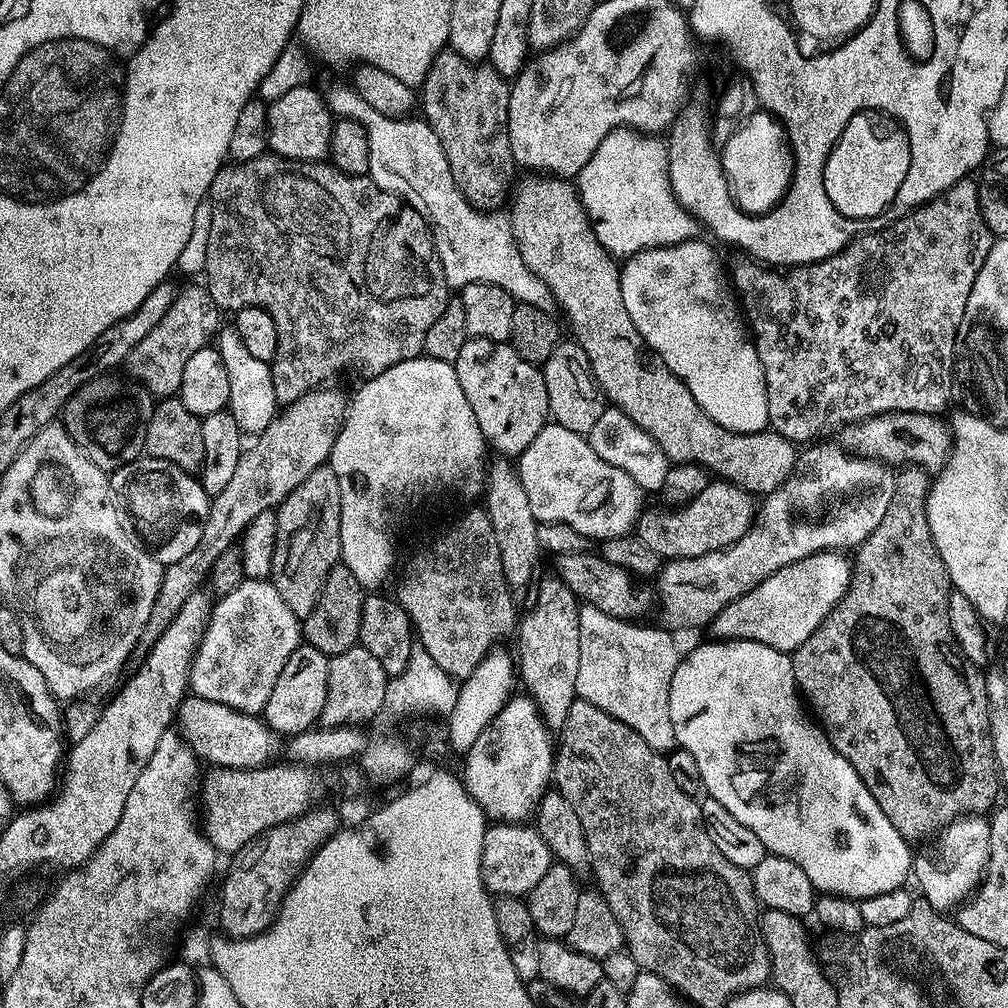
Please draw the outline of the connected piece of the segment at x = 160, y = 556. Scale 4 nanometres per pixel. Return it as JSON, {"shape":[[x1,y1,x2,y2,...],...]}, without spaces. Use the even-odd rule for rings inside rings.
{"shape":[[141,454,137,460,111,473,113,490,128,509,141,540,154,550,158,563,165,566,190,554,202,538,210,497,193,473,182,470,162,458]]}

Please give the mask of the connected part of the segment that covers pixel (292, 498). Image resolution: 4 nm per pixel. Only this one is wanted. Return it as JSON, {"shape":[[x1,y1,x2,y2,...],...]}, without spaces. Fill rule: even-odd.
{"shape":[[327,466,314,470,314,474,310,474,310,478,298,485,275,509,275,514,278,534,270,582,292,613,303,618,314,610,322,586,326,586,326,574,341,563,338,474]]}

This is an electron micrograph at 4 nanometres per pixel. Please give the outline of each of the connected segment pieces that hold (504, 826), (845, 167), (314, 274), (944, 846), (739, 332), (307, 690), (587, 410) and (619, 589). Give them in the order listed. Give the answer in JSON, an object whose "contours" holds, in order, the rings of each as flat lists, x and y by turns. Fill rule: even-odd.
{"contours":[[[492,822,485,827,482,878,489,893,497,897,527,897,553,863,552,851,535,827,524,822]],[[867,111,852,124,848,124,848,132,844,132,844,140,840,140,840,148,830,153,828,160,828,192,832,195,834,206,842,210,850,218,872,218,872,208,868,204,888,204,888,160,884,160,884,140,892,140,892,131,897,125],[856,204,864,204,860,212,856,212]],[[275,154,232,162,220,168,210,189,210,203,212,217,206,242,206,266,203,270,203,275,208,276,206,287,210,298,214,298,214,302,222,310,264,308,270,318,274,318,274,326,278,326,278,350,270,367,277,405,287,406,308,392,331,385,328,383,343,372,353,372,360,376,361,381,372,380,378,374,390,370,390,366,398,366,398,362,412,360,423,353,426,333,430,331,430,326,434,326,442,310,446,310,450,289,436,253,436,243,432,240,432,230,422,214,418,214,418,210,407,207,401,199,398,202,390,200,390,192,379,188,368,176,351,176,339,172,328,162,287,160,286,157]],[[965,814,952,820,935,833,933,842,929,848,924,848,921,852,917,851,912,857,911,875,916,876,920,883,919,895,930,902,930,906,937,910,953,909,959,905,966,897,969,897,973,890,981,883,988,866,988,851,990,850,990,832,989,821,980,814]],[[704,238,687,240,681,244,671,244,666,248,647,248,642,252,636,252,620,268,620,285,622,286,622,302,626,302,626,310,634,322,634,326,638,326,638,334,642,334,644,341,662,358,666,367,687,386,690,394,694,394,694,402,698,402,698,406,702,406,705,414,714,418,714,422,718,422,718,426,731,432,763,432,769,427,768,395,766,394,764,371,762,370,762,362,758,358,756,341,752,339,750,329,742,315,742,308,732,287,729,273,726,271,726,264,724,268,719,254,704,241]],[[306,642,301,643,300,647,294,650,294,654,290,654,290,658,278,678,278,682,274,682,274,691,271,692,262,713,263,719,267,722,273,733,281,734,280,732,282,732,286,738,291,738,300,732,311,729,319,721,322,714,322,706,326,706,327,685,328,657,322,654,322,650,314,650,314,646,310,646]],[[562,342,554,350,554,354,546,358,542,371,551,419,566,426,566,430,575,435,587,437,588,432,594,430,598,418,602,418,606,397,600,389,600,383,594,378,592,367,586,358,586,350,582,350,582,346,575,342]],[[586,551,557,557,557,575,570,586,571,592,583,603,593,605,604,614,629,622,641,619,651,606,654,594,644,588,634,592,635,579,626,569,608,562,599,553],[634,581,634,582,633,582]]]}

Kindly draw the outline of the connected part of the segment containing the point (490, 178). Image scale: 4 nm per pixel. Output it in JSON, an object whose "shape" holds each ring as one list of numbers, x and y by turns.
{"shape":[[453,50,440,52,434,58,422,85,424,91,423,119,438,134,442,150,450,162,457,186,462,190,472,207,481,210,496,210,512,188,512,175,518,172,518,165,510,150,508,115,510,114,510,84,499,76,487,62,473,62]]}

